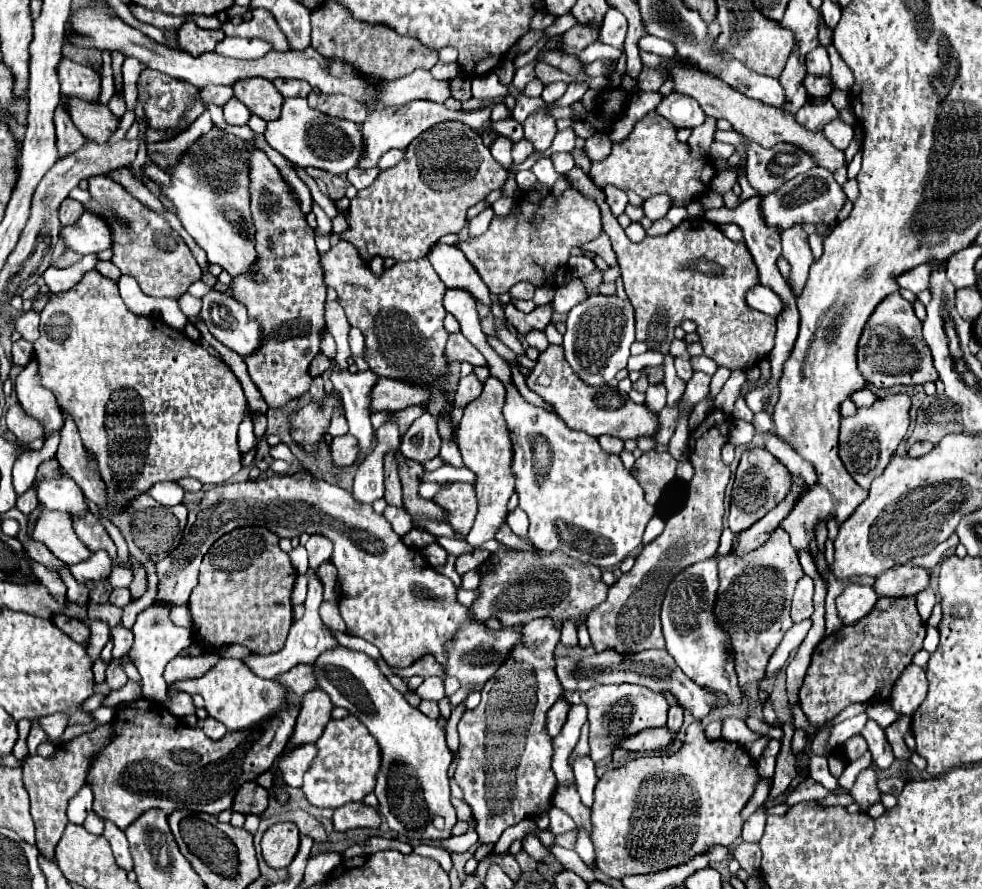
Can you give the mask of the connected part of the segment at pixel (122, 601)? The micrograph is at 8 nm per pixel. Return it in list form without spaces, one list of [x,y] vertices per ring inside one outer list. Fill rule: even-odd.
[[[114,588],[109,597],[109,602],[118,607],[125,607],[131,601],[130,591],[124,591],[122,588]]]

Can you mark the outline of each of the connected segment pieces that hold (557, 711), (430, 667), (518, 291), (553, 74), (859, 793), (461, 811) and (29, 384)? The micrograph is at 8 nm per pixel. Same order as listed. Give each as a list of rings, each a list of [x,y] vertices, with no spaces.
[[[565,698],[557,700],[557,704],[553,704],[553,708],[547,712],[547,732],[549,736],[557,736],[561,732],[561,728],[565,726],[565,720],[567,720],[567,714],[571,710],[573,704],[569,704]]]
[[[430,655],[424,656],[413,665],[407,668],[391,668],[391,672],[396,673],[403,681],[407,681],[412,676],[428,678],[431,676],[443,676],[443,667]]]
[[[519,282],[519,284],[515,284],[509,290],[509,294],[511,294],[513,300],[531,300],[533,298],[533,292],[535,292],[535,288],[529,282]]]
[[[538,62],[535,66],[536,77],[543,82],[544,85],[551,84],[551,82],[567,82],[567,74],[563,74],[561,70],[555,68],[545,62]]]
[[[865,768],[859,772],[853,788],[851,788],[851,796],[855,798],[855,802],[861,806],[861,810],[865,812],[867,806],[879,802],[879,792],[877,792],[877,772],[875,768]]]
[[[453,798],[451,802],[453,802],[453,808],[455,808],[455,812],[457,812],[457,820],[469,822],[469,830],[475,830],[475,820],[473,820],[473,816],[471,816],[471,808],[469,808],[463,800],[457,800],[457,798]]]
[[[31,360],[17,376],[15,390],[25,412],[35,416],[45,426],[45,434],[61,430],[63,412],[61,408],[57,408],[57,398],[49,392],[49,388],[41,388],[41,374],[37,372],[37,360]]]

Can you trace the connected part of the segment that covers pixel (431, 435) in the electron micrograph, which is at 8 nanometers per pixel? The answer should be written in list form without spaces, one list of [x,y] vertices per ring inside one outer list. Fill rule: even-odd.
[[[429,414],[417,418],[401,438],[401,454],[417,462],[427,462],[439,454],[441,438],[437,434],[437,424]]]

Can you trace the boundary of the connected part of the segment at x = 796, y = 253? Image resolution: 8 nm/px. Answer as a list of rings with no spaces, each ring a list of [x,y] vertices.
[[[795,224],[793,228],[781,232],[781,240],[783,240],[783,258],[787,258],[791,264],[791,286],[795,296],[799,296],[805,286],[809,266],[813,262],[807,232],[803,230],[801,224]]]

